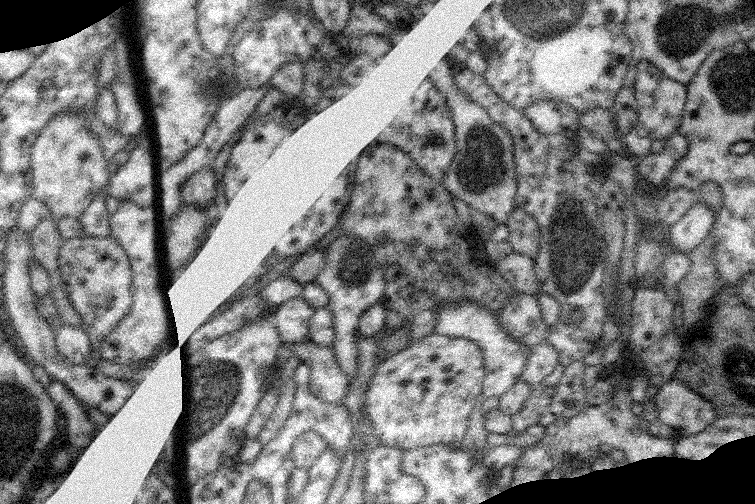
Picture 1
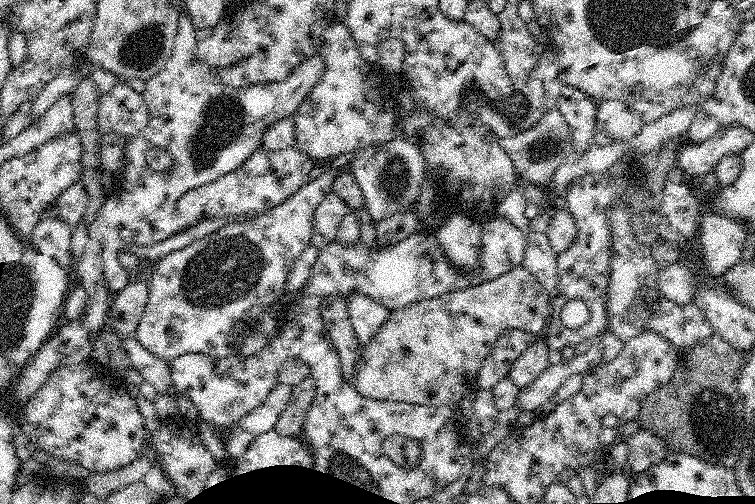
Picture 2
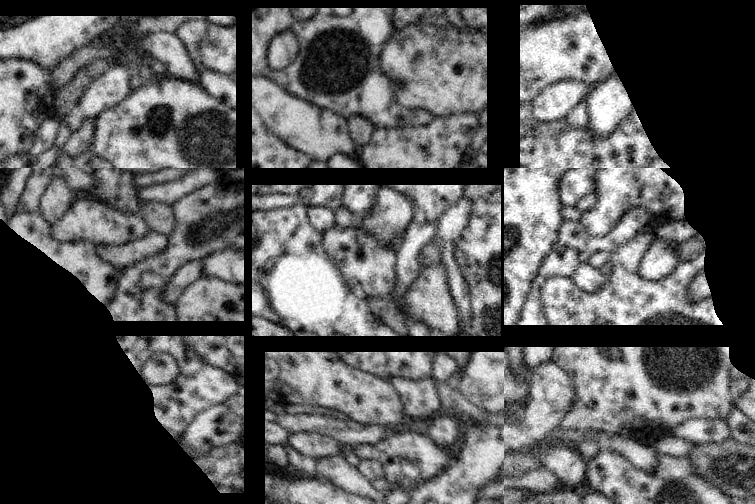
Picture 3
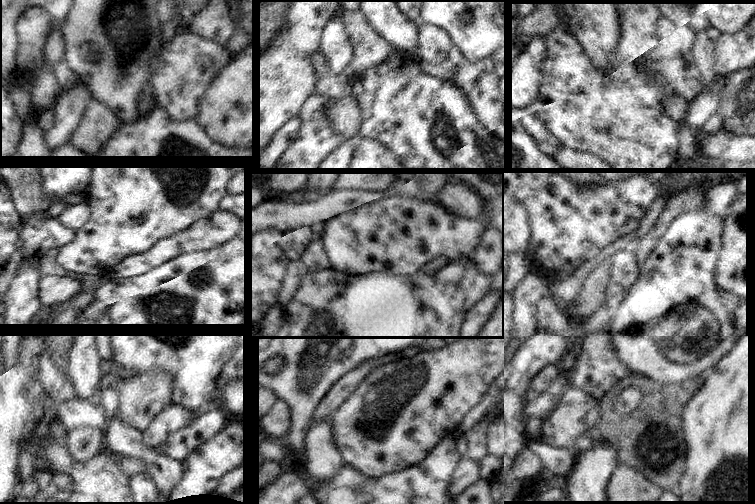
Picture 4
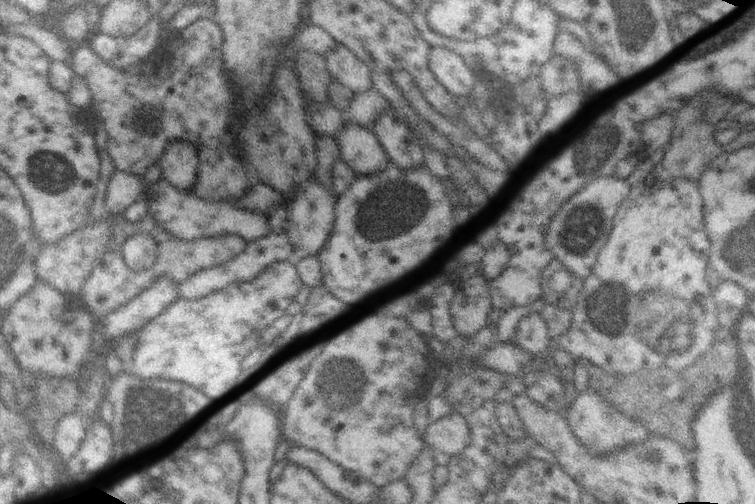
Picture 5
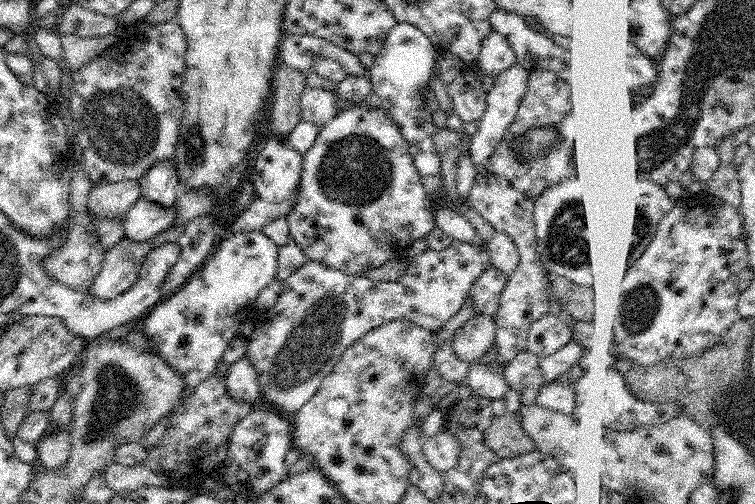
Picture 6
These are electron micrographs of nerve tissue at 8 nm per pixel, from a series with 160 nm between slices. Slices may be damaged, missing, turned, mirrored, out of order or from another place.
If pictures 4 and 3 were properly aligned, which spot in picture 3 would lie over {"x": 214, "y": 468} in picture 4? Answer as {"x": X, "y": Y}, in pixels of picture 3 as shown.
{"x": 89, "y": 236}

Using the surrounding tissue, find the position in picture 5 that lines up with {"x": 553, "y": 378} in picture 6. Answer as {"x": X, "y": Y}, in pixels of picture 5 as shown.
{"x": 542, "y": 366}

